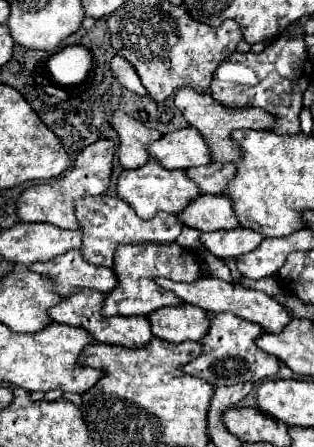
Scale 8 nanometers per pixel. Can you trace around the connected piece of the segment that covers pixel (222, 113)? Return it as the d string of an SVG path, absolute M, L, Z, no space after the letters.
M180 88L174 102L176 102L176 108L182 112L182 116L186 118L186 122L202 134L206 146L210 148L212 162L228 164L228 162L238 162L240 160L240 148L230 138L232 130L236 130L236 128L270 130L274 126L274 116L260 110L260 108L240 108L240 110L226 108L226 106L220 106L210 94L200 94L200 92L192 90L192 88Z

